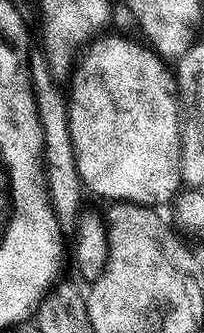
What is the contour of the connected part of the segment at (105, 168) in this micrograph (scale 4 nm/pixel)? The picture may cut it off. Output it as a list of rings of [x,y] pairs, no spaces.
[[[119,33],[108,34],[101,34],[88,44],[70,76],[72,95],[70,91],[70,94],[67,96],[69,131],[73,141],[73,153],[76,155],[77,172],[80,174],[80,181],[89,192],[92,190],[94,194],[108,199],[107,201],[143,203],[145,205],[160,205],[156,203],[171,204],[182,187],[182,180],[180,178],[180,128],[182,126],[182,112],[176,89],[176,76],[170,70],[169,64],[143,42],[140,42],[141,44],[135,43],[135,38],[125,37]]]

